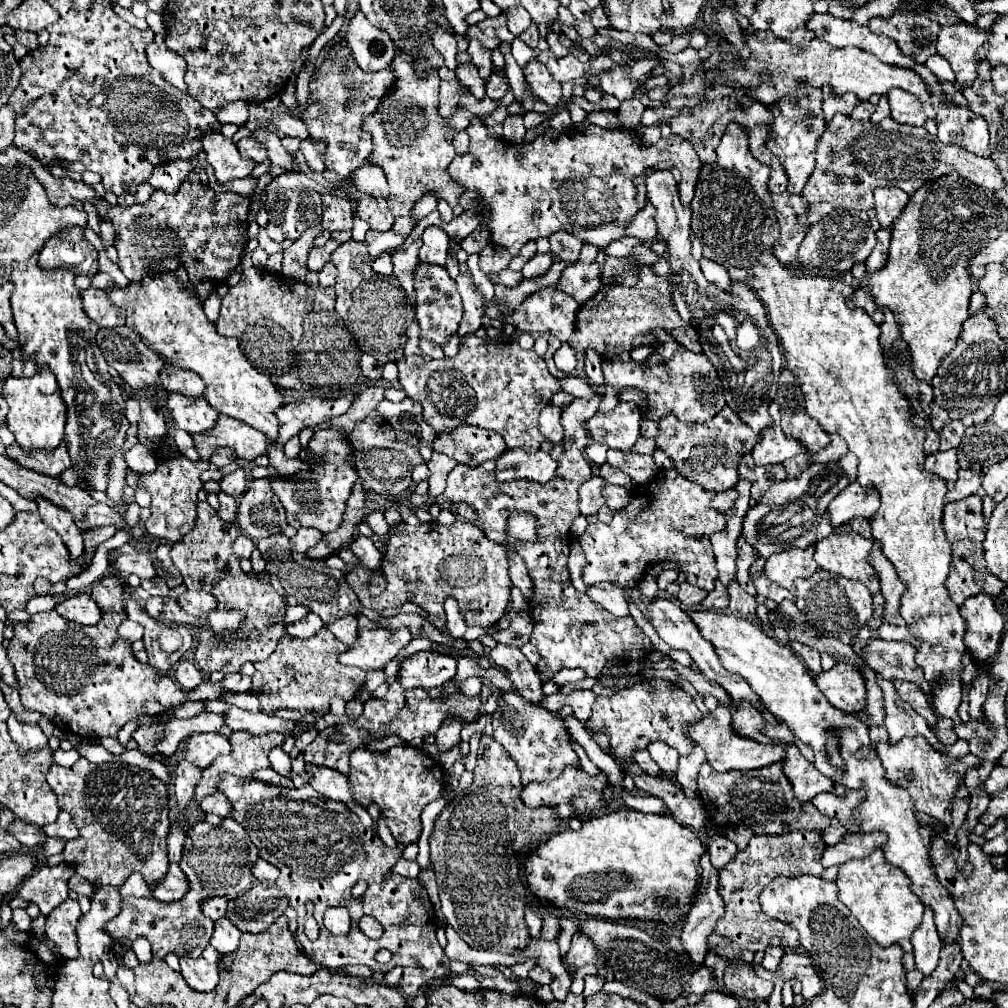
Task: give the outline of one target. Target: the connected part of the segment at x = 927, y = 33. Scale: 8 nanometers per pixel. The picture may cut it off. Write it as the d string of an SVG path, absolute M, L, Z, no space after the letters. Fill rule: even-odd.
M897 10L887 22L883 22L883 34L893 38L901 52L917 64L923 64L935 54L935 38L939 30L939 22L919 12Z

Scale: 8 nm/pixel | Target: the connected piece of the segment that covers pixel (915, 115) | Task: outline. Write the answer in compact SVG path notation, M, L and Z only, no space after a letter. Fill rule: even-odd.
M893 88L891 92L887 92L887 100L889 100L889 106L891 106L891 118L893 120L903 122L903 124L913 124L913 126L925 124L927 116L921 110L919 98L915 98L907 90Z

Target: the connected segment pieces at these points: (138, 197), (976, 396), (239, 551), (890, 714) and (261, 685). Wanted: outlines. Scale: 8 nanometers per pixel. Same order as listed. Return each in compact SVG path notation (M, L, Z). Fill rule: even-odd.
M143 182L139 185L135 194L131 194L131 196L120 196L118 197L117 203L121 204L121 206L129 206L129 204L142 204L150 198L153 191L153 187L148 182Z
M981 306L971 318L965 320L963 330L957 338L957 346L943 360L943 364L937 370L937 376L931 382L935 390L935 404L947 410L951 418L963 420L965 426L985 422L991 410L995 408L999 394L1005 392L1005 378L1007 378L1005 360L1007 360L1005 340L997 334L995 320L989 314L987 306ZM959 370L961 370L961 382L963 378L967 378L967 390L959 388ZM963 370L965 370L965 376L963 376Z
M239 536L239 538L233 542L233 550L235 550L235 554L241 556L241 558L249 558L251 552L253 552L253 548L255 548L255 544L253 544L247 536Z
M877 676L877 680L879 680L879 686L883 688L883 698L885 698L885 728L889 732L889 744L895 744L903 736L917 736L919 734L919 718L923 720L923 716L919 716L907 702L903 702L899 698L899 694L895 692L895 688L889 680L883 680L879 676Z
M327 628L319 630L313 638L293 638L291 634L283 634L277 642L277 650L263 662L255 662L253 686L251 692L259 694L261 710L265 714L279 714L283 720L303 720L305 712L329 712L329 700L333 696L351 700L359 694L365 684L365 672L359 668L349 668L339 662L339 654L345 652L347 646L339 642Z

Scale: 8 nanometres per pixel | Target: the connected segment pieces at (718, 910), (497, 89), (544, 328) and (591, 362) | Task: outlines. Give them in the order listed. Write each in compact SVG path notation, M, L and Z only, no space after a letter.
M707 854L701 858L701 868L697 898L681 930L681 944L697 966L707 954L707 940L715 932L717 920L723 916L723 900L717 892L717 870L711 866Z
M493 72L487 78L487 96L493 100L501 100L505 96L505 92L507 92L507 78L503 74Z
M545 288L529 294L527 302L523 302L521 308L509 314L505 322L531 334L553 332L563 342L567 342L573 332L577 308L579 304L571 296L559 290Z
M587 350L587 358L585 358L585 372L587 372L587 376L593 380L593 384L603 384L601 358L599 358L597 354L591 354L591 350Z

